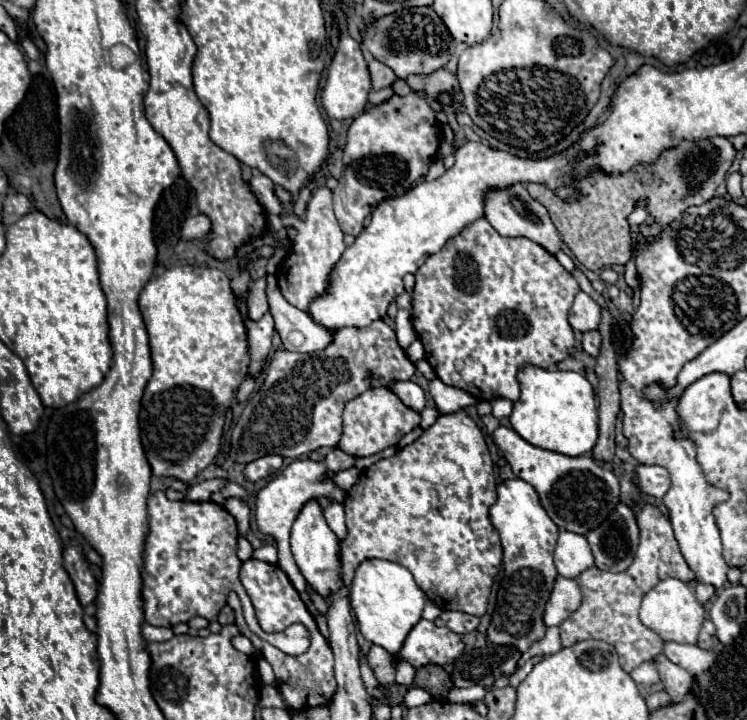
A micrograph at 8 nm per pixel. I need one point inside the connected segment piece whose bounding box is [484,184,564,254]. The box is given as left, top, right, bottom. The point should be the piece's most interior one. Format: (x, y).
(513, 212)

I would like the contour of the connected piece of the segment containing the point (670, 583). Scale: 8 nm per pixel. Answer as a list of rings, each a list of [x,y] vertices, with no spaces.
[[[668,578],[668,580],[662,580],[656,588],[652,588],[644,596],[642,608],[640,608],[640,620],[650,630],[654,630],[664,642],[672,640],[682,644],[696,644],[700,626],[706,620],[706,610],[704,610],[704,604],[696,598],[696,592],[690,584],[678,578]]]

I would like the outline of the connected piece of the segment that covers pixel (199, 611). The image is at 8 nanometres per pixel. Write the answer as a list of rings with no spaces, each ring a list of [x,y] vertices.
[[[162,490],[148,498],[148,536],[144,548],[144,570],[142,570],[142,600],[144,618],[152,626],[174,628],[176,624],[188,622],[194,616],[214,620],[226,606],[228,594],[238,590],[242,608],[246,610],[248,628],[262,640],[270,642],[288,656],[304,654],[310,646],[308,632],[302,624],[294,624],[278,634],[266,634],[256,616],[252,602],[240,584],[238,572],[242,562],[236,556],[236,520],[232,514],[216,502],[172,502]]]

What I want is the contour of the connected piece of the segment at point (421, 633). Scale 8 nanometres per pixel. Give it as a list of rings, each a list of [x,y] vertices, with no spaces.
[[[420,620],[408,634],[398,658],[408,660],[414,668],[426,664],[442,666],[454,662],[462,648],[464,644],[458,634],[448,628],[438,628],[430,620]]]

